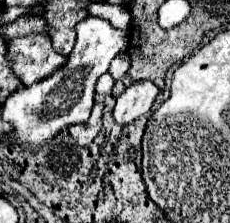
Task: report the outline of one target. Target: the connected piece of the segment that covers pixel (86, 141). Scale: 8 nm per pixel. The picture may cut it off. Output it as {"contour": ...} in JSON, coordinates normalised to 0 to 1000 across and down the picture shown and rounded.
{"contour":[[[417,462],[417,471],[409,471],[409,489],[400,489],[391,534],[383,534],[374,552],[304,561],[304,570],[296,570],[304,605],[322,614],[322,632],[330,632],[339,650],[383,659],[383,650],[417,623],[417,605],[426,605],[426,596],[435,596],[435,578],[443,578],[443,489],[452,489],[452,471]]]}

